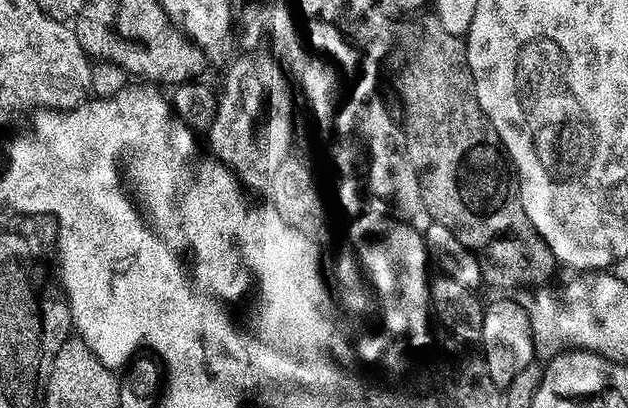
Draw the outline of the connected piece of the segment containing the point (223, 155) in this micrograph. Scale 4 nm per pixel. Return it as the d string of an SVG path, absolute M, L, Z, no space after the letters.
M268 50L260 51L249 51L244 54L248 56L240 56L227 65L224 89L219 89L214 122L208 128L206 139L207 151L224 164L245 189L263 193L278 166L290 156L293 89L275 55Z

